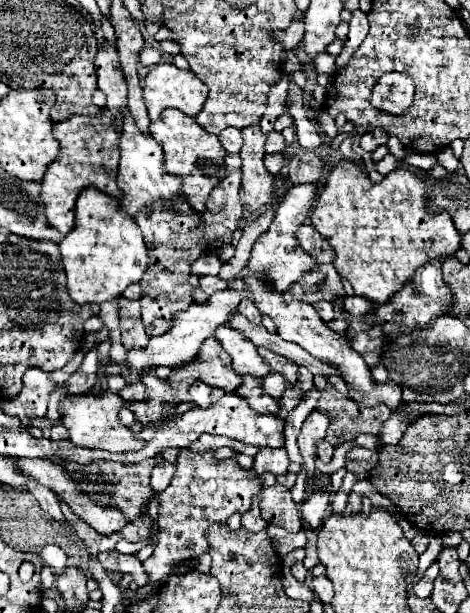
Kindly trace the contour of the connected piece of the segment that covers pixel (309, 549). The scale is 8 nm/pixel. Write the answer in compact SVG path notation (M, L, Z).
M306 530L306 538L308 538L308 542L306 542L306 558L304 558L304 566L310 570L310 568L314 568L320 560L318 560L318 554L316 554L316 532L314 530Z

